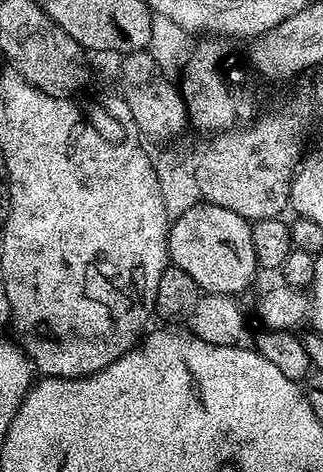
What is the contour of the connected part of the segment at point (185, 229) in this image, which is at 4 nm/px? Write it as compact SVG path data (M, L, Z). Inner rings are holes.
M197 203L170 223L168 259L172 267L187 270L202 293L221 293L232 297L259 275L249 225L250 221L232 210L223 210L223 206Z

